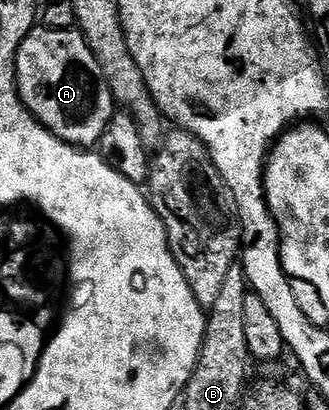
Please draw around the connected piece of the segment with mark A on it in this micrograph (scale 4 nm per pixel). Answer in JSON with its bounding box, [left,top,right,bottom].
[17,27,117,150]

